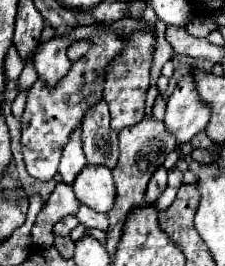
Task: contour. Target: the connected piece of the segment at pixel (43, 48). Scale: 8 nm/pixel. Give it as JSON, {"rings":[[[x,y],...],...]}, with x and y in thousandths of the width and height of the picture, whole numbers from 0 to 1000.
{"rings":[[[431,90],[342,102],[298,132],[236,139],[200,162],[173,162],[147,214],[147,244],[173,289],[200,297],[218,327],[236,327],[262,297],[280,297],[316,252],[316,229],[289,207],[298,177],[316,177],[338,154],[391,147],[431,102]]]}

